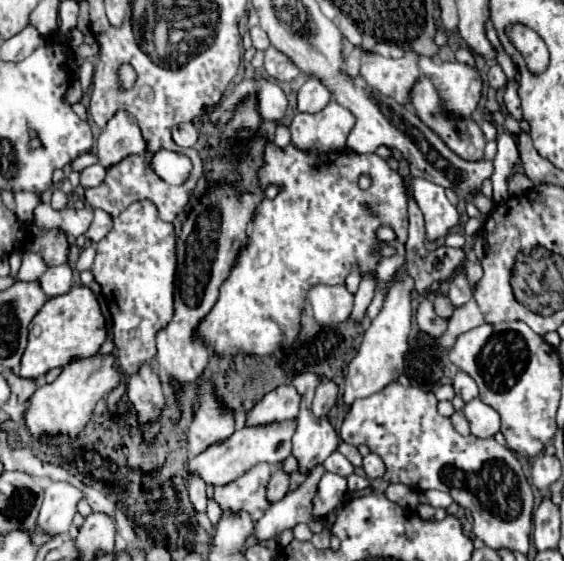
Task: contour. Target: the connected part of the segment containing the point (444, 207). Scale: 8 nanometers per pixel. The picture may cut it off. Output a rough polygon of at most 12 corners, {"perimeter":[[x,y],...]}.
{"perimeter":[[414,178],[418,206],[426,220],[428,242],[448,236],[458,212],[444,188]]}

